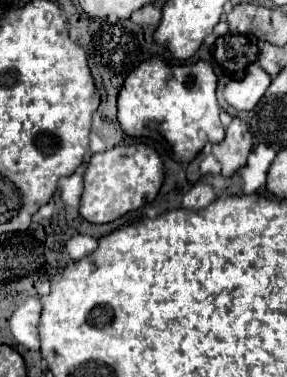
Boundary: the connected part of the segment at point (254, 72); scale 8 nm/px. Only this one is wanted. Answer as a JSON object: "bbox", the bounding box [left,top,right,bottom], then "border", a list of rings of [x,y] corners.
{"bbox":[223,62,271,112],"border":[[[253,62],[247,66],[243,80],[231,80],[225,86],[223,96],[233,108],[249,112],[257,106],[269,84],[271,84],[271,76],[263,72],[259,62]]]}

